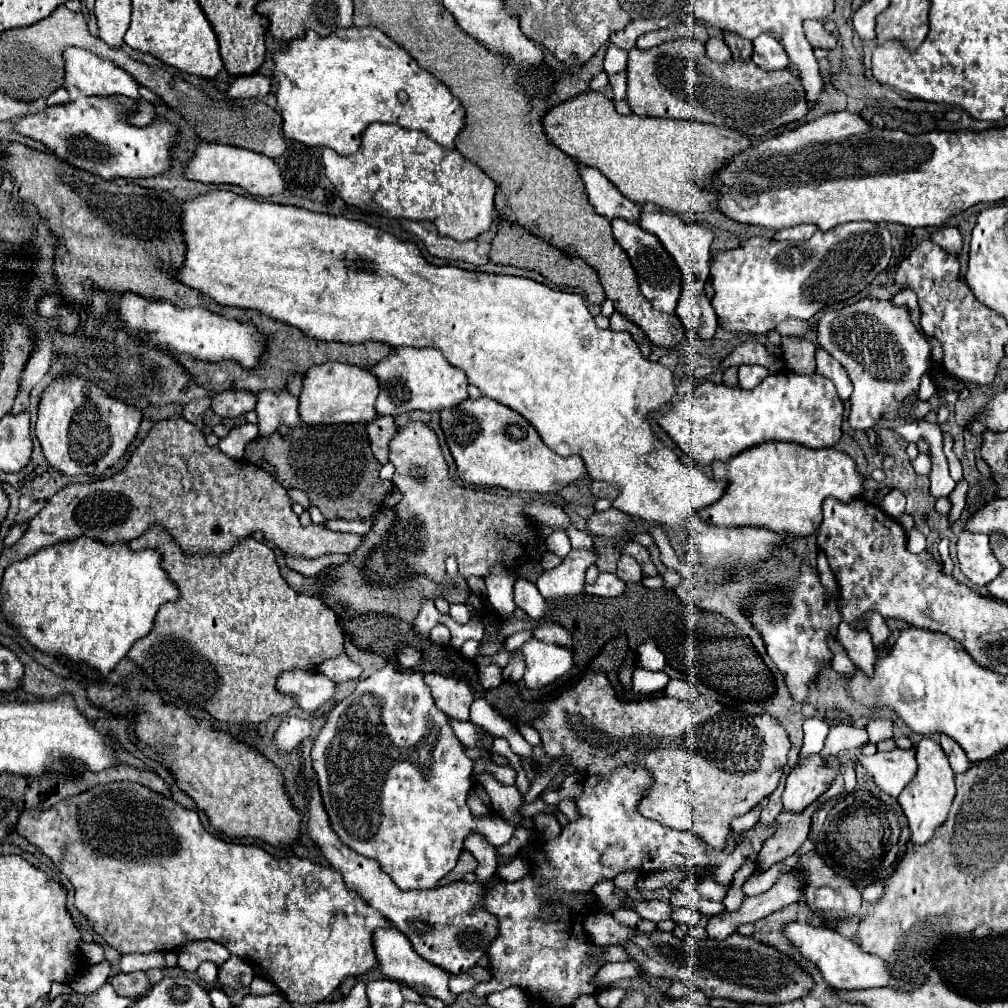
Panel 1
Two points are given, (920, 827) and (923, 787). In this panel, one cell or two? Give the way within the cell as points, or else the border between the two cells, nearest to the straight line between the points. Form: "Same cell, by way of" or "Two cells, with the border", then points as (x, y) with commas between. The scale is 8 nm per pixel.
Same cell, by way of (925, 824)

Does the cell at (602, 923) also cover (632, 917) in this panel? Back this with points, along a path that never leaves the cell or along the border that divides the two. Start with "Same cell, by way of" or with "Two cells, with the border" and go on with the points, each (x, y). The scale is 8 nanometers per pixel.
Two cells, with the border (611, 914), (612, 918), (616, 919), (616, 922), (619, 922), (620, 924), (626, 926), (630, 925), (634, 928)

